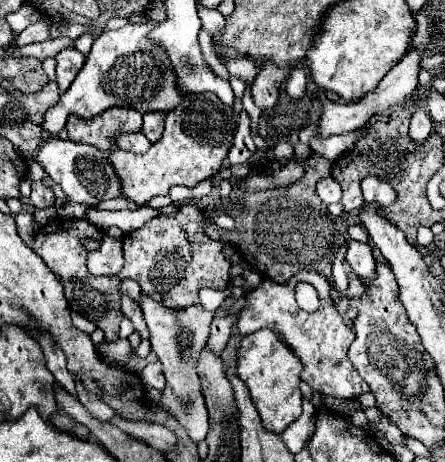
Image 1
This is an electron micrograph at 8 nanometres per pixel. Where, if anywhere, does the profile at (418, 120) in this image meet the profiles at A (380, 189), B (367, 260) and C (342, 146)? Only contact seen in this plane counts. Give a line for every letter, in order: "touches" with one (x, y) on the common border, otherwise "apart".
A: apart
B: apart
C: apart

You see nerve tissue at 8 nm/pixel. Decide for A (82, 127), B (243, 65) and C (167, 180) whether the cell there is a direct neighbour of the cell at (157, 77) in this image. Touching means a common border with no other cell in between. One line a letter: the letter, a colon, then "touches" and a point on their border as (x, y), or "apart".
A: touches (102, 111)
B: apart
C: touches (175, 107)

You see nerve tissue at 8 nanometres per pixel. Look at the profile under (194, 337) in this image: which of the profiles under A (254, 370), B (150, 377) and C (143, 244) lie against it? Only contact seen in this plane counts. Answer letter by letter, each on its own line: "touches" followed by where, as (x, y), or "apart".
A: apart
B: touches (163, 374)
C: touches (167, 306)

